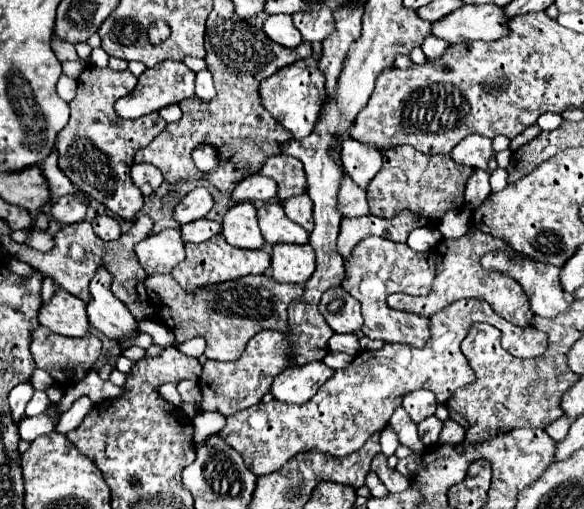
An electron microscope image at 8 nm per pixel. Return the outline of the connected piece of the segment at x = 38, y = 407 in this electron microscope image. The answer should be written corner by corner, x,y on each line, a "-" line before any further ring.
37,390
37,392
33,394
33,398
29,400
29,404
27,404
27,410
25,410
25,416
37,416
37,414
45,412
45,408
47,408
49,404
51,404
51,402
49,402
47,394
45,394
43,390

